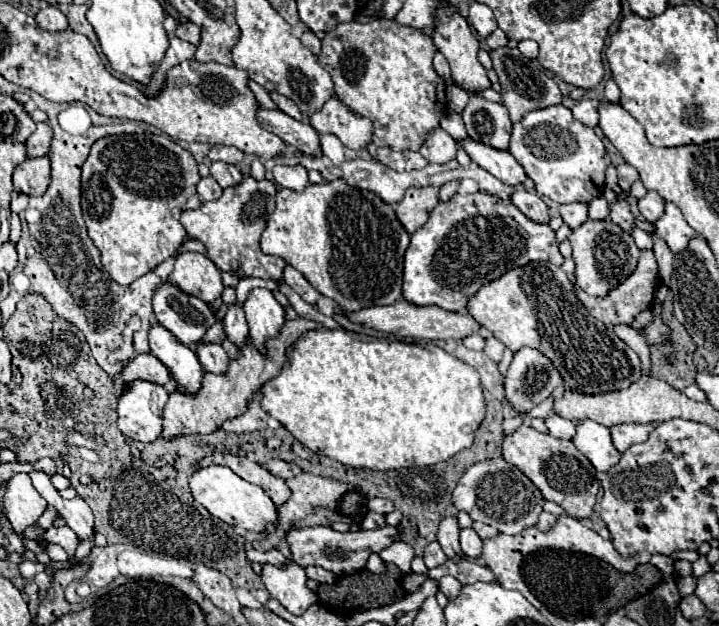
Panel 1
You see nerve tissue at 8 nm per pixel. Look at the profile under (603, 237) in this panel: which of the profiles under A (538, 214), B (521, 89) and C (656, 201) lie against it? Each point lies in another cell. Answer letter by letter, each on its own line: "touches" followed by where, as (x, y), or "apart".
A: apart
B: apart
C: apart

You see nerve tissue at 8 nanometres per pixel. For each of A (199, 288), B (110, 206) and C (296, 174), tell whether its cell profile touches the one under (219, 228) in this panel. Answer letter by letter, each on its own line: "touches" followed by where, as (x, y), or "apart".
A: touches (213, 262)
B: touches (182, 223)
C: touches (274, 182)

